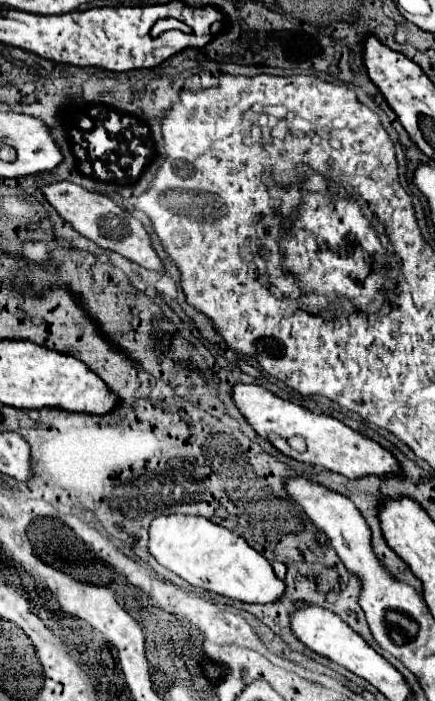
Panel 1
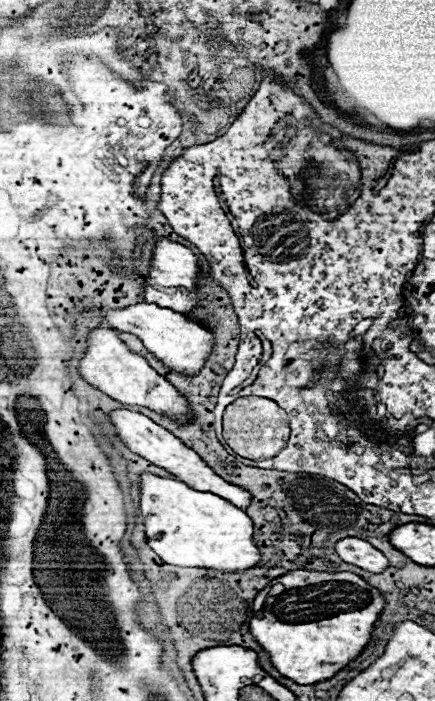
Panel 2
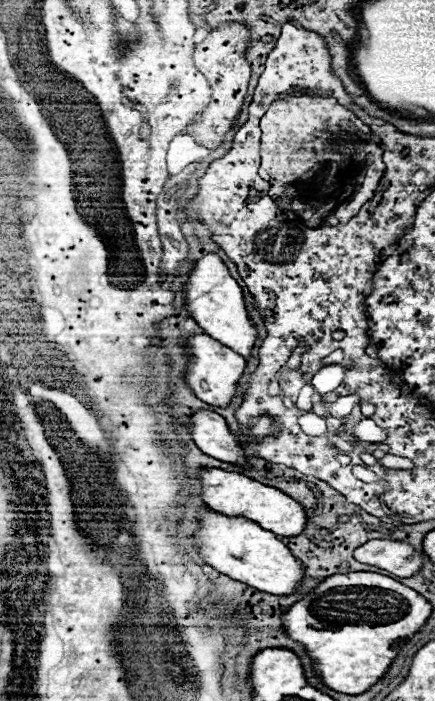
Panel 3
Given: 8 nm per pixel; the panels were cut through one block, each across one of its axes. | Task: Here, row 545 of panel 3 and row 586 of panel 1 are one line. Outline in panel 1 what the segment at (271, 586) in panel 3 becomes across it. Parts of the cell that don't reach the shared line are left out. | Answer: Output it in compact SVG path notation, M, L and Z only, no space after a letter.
M170 514L154 518L150 524L148 548L158 564L184 578L188 584L232 600L266 604L274 602L284 592L284 582L274 576L270 562L262 554L250 548L238 534L204 516Z

